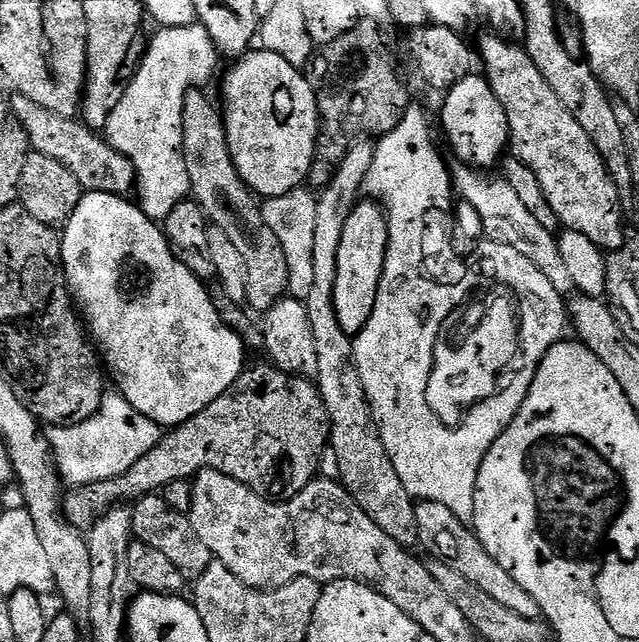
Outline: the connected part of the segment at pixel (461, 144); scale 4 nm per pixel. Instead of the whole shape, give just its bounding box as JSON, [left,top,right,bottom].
[440,75,510,170]

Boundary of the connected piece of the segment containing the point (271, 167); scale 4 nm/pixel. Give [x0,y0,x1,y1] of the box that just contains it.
[222,50,320,198]

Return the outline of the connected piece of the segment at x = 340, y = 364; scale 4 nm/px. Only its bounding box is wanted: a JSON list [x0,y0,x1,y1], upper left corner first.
[303,139,419,548]

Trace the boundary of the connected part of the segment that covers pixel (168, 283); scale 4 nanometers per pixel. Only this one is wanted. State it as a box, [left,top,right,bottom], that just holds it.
[62,192,246,430]

